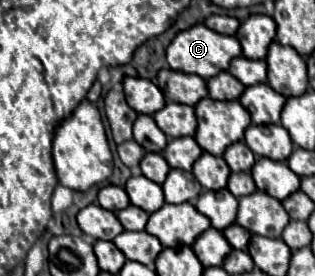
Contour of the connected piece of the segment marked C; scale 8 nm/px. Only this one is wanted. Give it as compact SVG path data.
M197 23L197 25L193 25L185 31L179 31L175 35L173 43L169 43L169 47L167 47L167 63L175 71L195 73L203 79L209 79L221 71L227 71L231 59L239 57L241 53L243 53L241 45L233 35L221 35L217 31L211 31L203 23Z

